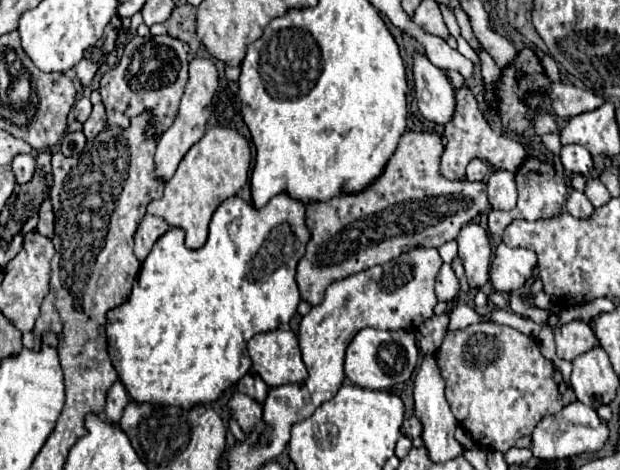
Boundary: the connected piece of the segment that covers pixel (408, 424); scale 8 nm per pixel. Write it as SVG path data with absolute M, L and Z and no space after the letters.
M413 415L413 417L409 417L409 419L403 421L403 425L401 425L401 433L403 433L405 437L409 437L409 439L421 437L421 433L423 433L423 425L421 425L421 421Z

